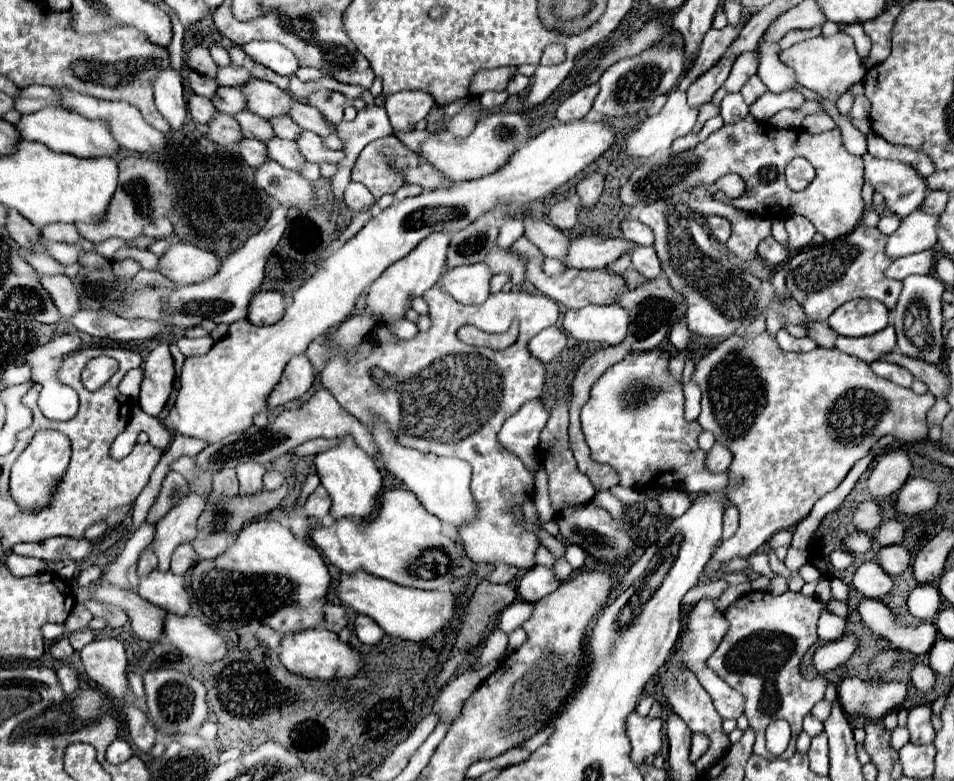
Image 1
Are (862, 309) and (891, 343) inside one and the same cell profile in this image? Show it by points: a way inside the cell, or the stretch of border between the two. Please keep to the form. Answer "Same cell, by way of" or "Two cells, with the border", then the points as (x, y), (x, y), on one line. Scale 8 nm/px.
Two cells, with the border (838, 335), (855, 338), (870, 336), (875, 334), (875, 332), (879, 332), (879, 330), (883, 330), (891, 322)

